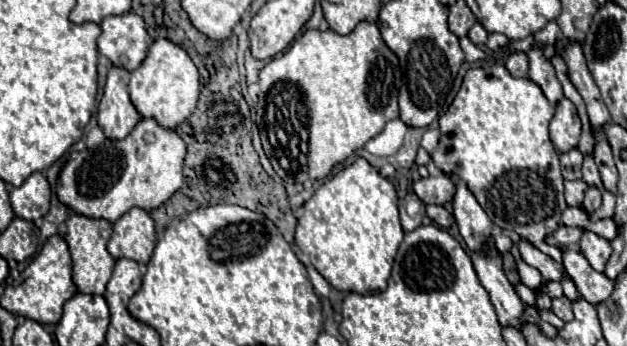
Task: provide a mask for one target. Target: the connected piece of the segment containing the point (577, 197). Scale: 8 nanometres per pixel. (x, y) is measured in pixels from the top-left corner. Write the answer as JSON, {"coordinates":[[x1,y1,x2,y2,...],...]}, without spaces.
{"coordinates":[[573,180,573,182,565,182,565,200,567,206,581,206,583,204,583,196,585,196,587,184,583,180]]}

